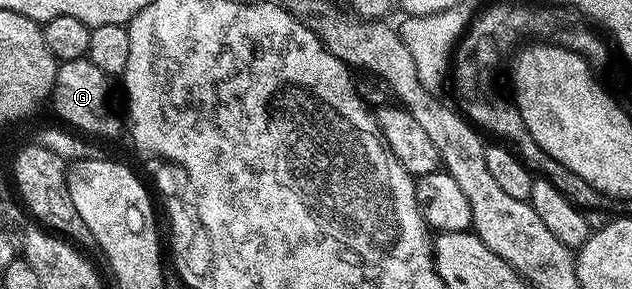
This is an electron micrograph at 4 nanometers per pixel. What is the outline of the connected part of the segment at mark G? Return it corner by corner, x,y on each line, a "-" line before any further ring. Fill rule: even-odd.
88,59
63,60
59,63
58,73
54,79
52,105
63,125
77,130
82,134
96,136
114,136
123,131
124,120
118,117
118,108
114,105
114,88
111,77
104,74
104,70
92,66

